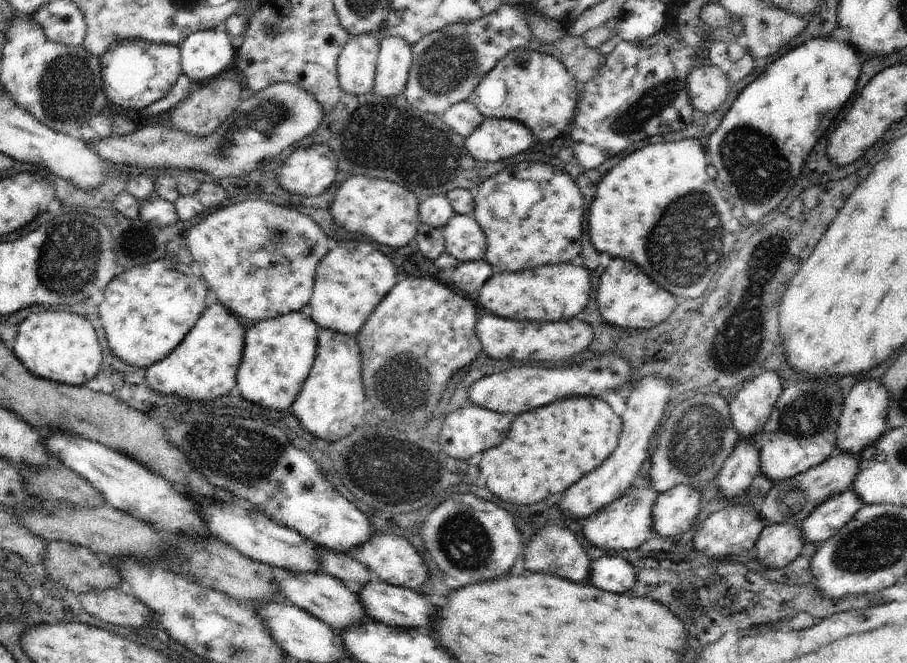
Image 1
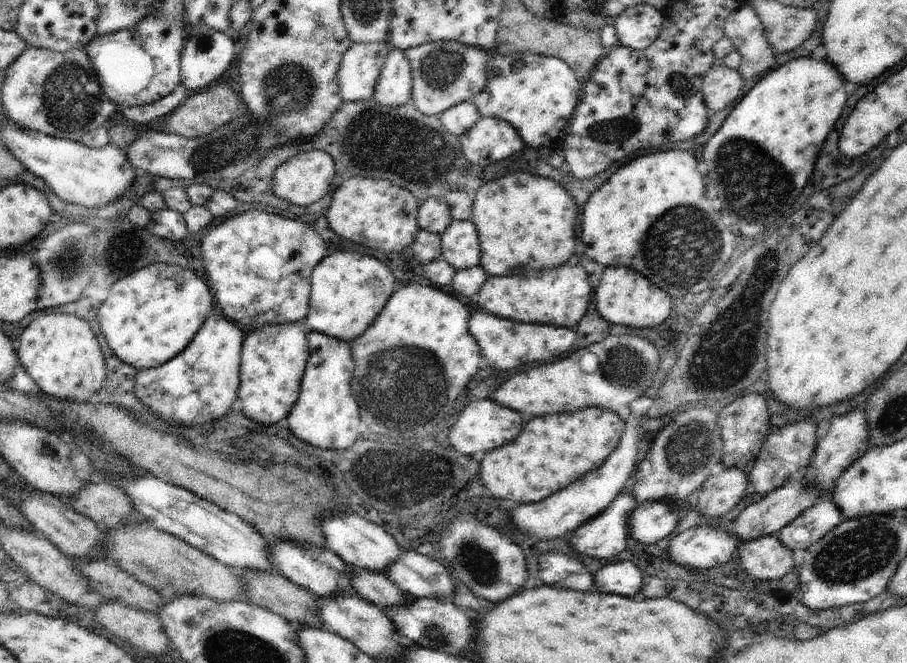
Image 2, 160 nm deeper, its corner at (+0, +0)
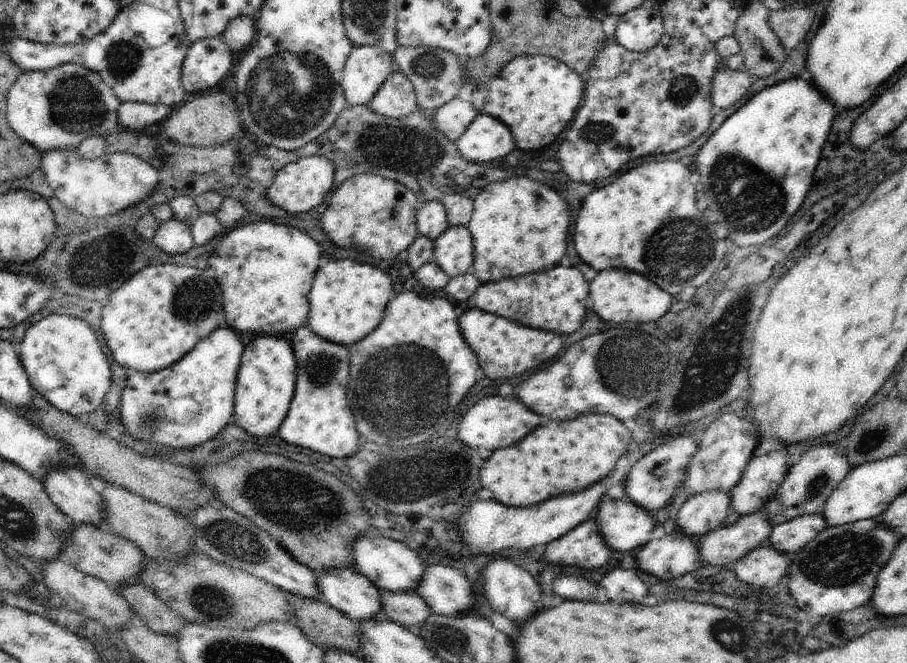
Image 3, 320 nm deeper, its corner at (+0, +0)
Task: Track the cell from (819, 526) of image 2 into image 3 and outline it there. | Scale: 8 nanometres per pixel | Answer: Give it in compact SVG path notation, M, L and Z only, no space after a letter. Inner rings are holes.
M820 514L796 517L784 524L775 526L765 544L782 554L802 550L806 543L814 540L827 527L824 517Z

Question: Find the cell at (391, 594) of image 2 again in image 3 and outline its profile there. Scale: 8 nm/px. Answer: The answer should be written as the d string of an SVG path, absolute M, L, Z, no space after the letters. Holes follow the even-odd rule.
M381 590L381 607L384 618L409 630L420 629L428 617L434 614L428 603L412 591L393 593Z

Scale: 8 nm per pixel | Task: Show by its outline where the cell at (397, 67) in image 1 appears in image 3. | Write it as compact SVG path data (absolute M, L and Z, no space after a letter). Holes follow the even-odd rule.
M396 67L368 105L375 113L390 118L406 118L418 109L413 84Z

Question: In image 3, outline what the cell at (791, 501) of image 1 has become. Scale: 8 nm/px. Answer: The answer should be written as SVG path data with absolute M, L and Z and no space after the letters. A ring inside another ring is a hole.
M764 508L740 517L736 524L722 526L701 539L698 549L700 560L710 566L726 566L728 562L739 561L765 544L773 528Z

